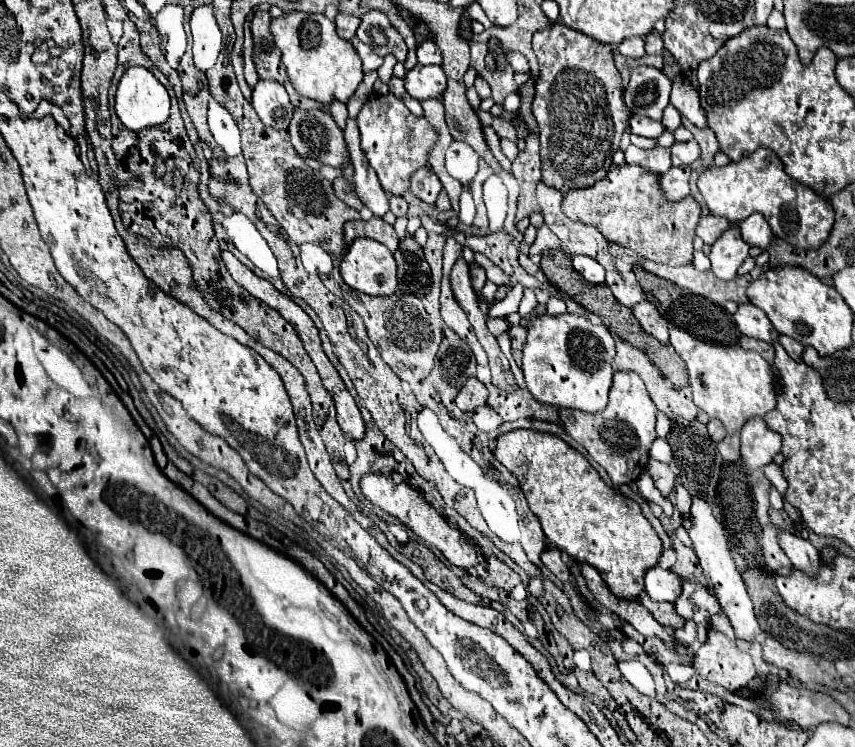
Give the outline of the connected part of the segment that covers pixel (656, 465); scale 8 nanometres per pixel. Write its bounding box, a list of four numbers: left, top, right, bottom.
[646,459,676,495]

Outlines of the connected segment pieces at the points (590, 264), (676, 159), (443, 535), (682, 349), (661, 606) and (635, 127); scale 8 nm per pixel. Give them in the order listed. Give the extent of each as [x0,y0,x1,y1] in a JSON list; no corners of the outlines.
[[572,255,606,285],[670,139,700,167],[360,473,480,569],[670,327,696,355],[642,597,686,631],[630,115,664,139]]

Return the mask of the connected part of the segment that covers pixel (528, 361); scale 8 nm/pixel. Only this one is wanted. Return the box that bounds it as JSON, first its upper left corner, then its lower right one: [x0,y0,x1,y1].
[522,315,614,413]

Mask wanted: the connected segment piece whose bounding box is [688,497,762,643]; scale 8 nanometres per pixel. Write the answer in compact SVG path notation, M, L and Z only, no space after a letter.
M694 497L692 499L692 511L690 511L690 525L688 525L688 533L690 533L690 539L694 543L694 551L700 559L700 565L702 565L702 571L704 575L710 577L712 581L712 589L716 591L718 599L720 599L720 605L734 629L734 635L736 639L740 641L746 641L746 643L754 643L756 637L762 633L758 621L756 621L756 615L754 615L754 609L752 609L752 601L748 597L748 591L746 591L746 585L732 561L732 555L730 555L730 549L728 549L728 543L726 543L726 537L724 537L724 531L722 531L722 525L716 521L714 513L712 513L712 507L700 499L700 497Z

